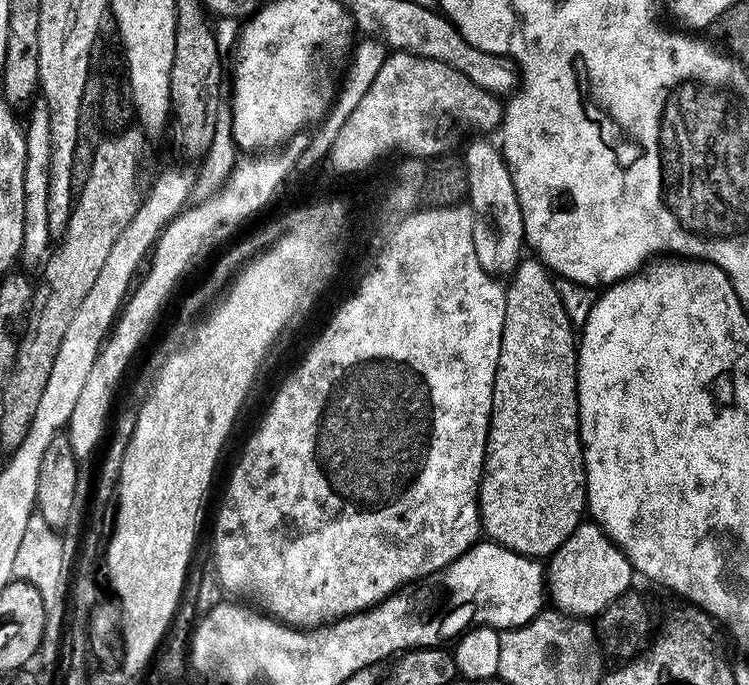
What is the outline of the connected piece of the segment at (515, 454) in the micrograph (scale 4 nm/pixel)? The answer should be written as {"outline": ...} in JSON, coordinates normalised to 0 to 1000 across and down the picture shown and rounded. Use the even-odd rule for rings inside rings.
{"outline":[[[701,378],[694,390],[689,393],[686,401],[682,404],[681,413],[676,420],[678,439],[676,441],[676,470],[673,472],[673,492],[670,493],[670,517],[668,518],[665,540],[662,542],[657,612],[652,622],[652,657],[646,667],[646,698],[641,704],[641,721],[638,726],[641,762],[653,790],[661,790],[670,799],[680,800],[681,804],[686,804],[697,812],[732,815],[758,790],[760,782],[774,769],[782,753],[780,647],[774,644],[774,533],[772,530],[772,491],[765,480],[761,464],[756,458],[756,447],[750,447],[750,435],[742,422],[742,409],[740,407],[738,399],[728,391],[720,378]]]}

